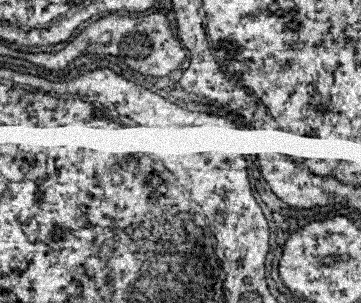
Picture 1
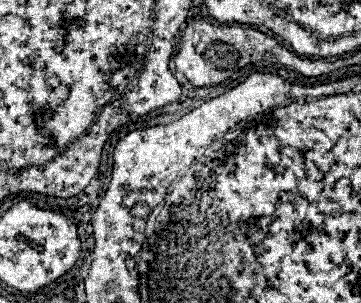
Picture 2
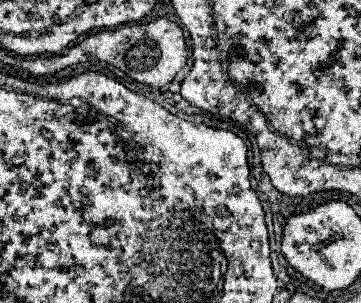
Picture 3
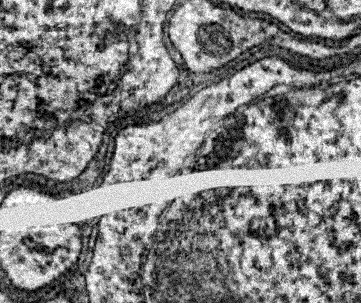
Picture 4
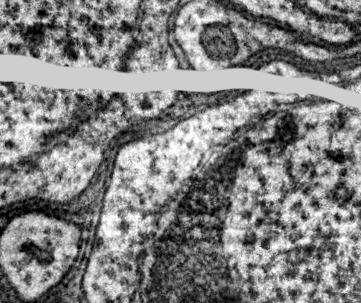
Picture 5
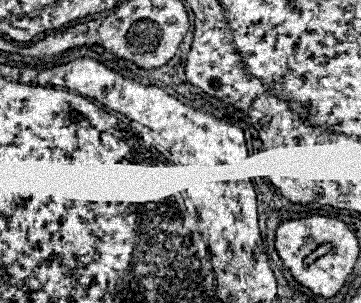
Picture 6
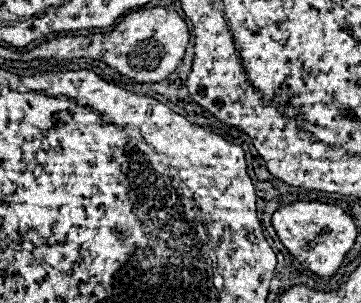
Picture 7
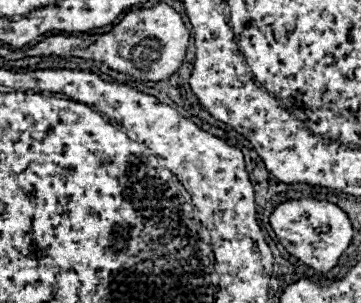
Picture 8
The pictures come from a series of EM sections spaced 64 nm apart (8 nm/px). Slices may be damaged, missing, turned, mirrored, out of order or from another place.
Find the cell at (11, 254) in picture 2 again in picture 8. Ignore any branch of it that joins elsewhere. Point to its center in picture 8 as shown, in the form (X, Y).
(315, 232)

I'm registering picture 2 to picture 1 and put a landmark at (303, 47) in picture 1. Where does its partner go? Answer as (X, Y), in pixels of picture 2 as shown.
(57, 57)

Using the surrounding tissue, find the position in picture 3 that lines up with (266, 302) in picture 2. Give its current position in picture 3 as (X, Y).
(94, 302)

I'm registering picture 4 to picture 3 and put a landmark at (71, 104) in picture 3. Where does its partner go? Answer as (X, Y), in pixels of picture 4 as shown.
(287, 93)

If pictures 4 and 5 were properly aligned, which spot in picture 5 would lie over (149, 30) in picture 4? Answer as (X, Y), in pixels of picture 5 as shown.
(154, 33)

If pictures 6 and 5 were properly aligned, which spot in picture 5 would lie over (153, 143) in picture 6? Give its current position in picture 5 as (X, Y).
(205, 166)

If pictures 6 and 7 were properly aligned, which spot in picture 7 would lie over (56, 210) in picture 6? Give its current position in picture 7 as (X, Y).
(56, 192)

